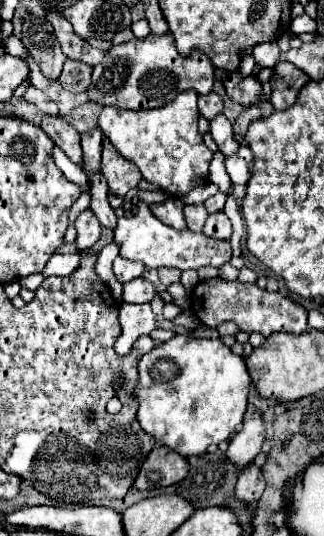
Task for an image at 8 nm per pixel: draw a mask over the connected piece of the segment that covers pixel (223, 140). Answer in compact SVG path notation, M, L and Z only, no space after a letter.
M219 113L215 119L211 119L211 133L213 133L213 139L223 155L231 155L237 151L239 141L235 139L233 127L223 113Z

